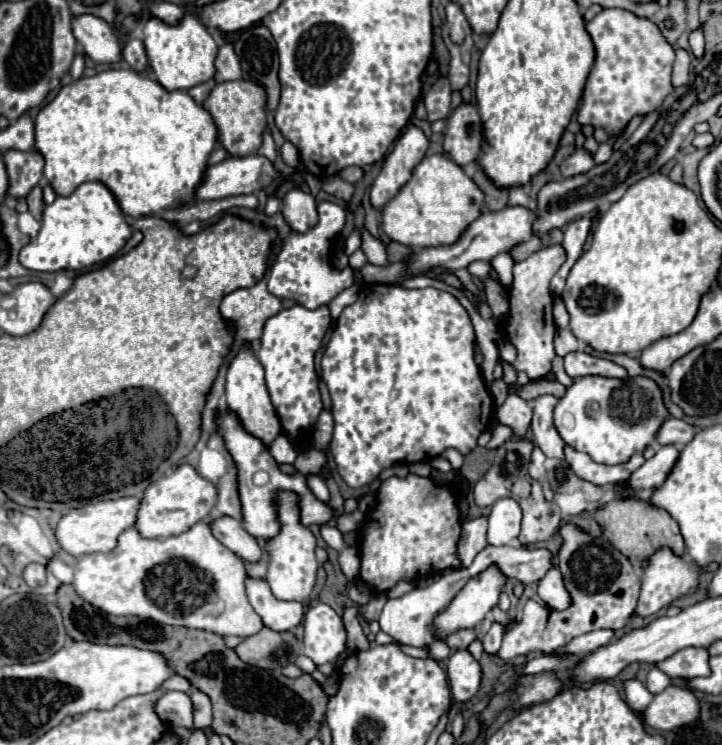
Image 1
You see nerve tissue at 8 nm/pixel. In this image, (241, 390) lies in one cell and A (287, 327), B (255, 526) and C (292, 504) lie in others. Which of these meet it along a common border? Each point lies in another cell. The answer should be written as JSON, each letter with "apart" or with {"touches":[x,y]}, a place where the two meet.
{"A":{"touches":[268,392]},"B":{"touches":[245,427]},"C":"apart"}

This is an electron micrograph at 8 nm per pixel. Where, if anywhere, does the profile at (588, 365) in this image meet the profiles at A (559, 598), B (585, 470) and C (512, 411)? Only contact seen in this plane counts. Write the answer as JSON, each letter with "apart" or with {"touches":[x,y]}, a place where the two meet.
{"A":"apart","B":"apart","C":"apart"}

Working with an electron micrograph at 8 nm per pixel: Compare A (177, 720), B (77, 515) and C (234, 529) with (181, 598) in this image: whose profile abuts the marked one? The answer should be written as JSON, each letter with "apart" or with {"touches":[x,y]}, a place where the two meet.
{"A":"apart","B":{"touches":[105,552]},"C":{"touches":[223,544]}}

